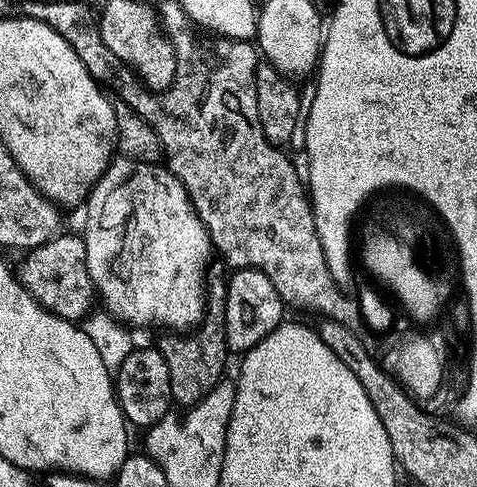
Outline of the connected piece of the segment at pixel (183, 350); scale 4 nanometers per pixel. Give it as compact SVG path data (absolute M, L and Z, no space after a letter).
M221 262L210 263L208 271L205 273L204 316L200 323L184 334L173 330L167 334L170 336L156 341L155 346L163 354L163 362L167 362L167 374L171 374L171 394L178 405L192 406L197 404L226 375L225 359L230 359L231 356L225 333L226 283L226 265Z

